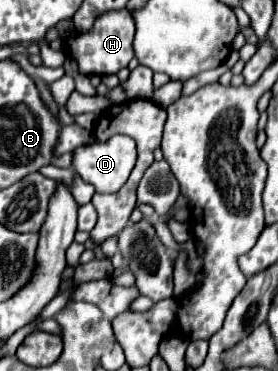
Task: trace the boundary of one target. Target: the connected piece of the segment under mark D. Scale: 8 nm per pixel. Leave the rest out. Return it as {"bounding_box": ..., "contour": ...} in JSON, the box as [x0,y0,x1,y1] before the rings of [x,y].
{"bounding_box":[73,136,135,192],"contour":[[[111,136],[107,142],[93,142],[73,150],[73,170],[89,184],[95,186],[97,192],[119,192],[119,188],[127,182],[127,176],[135,168],[135,140],[131,136]]]}

